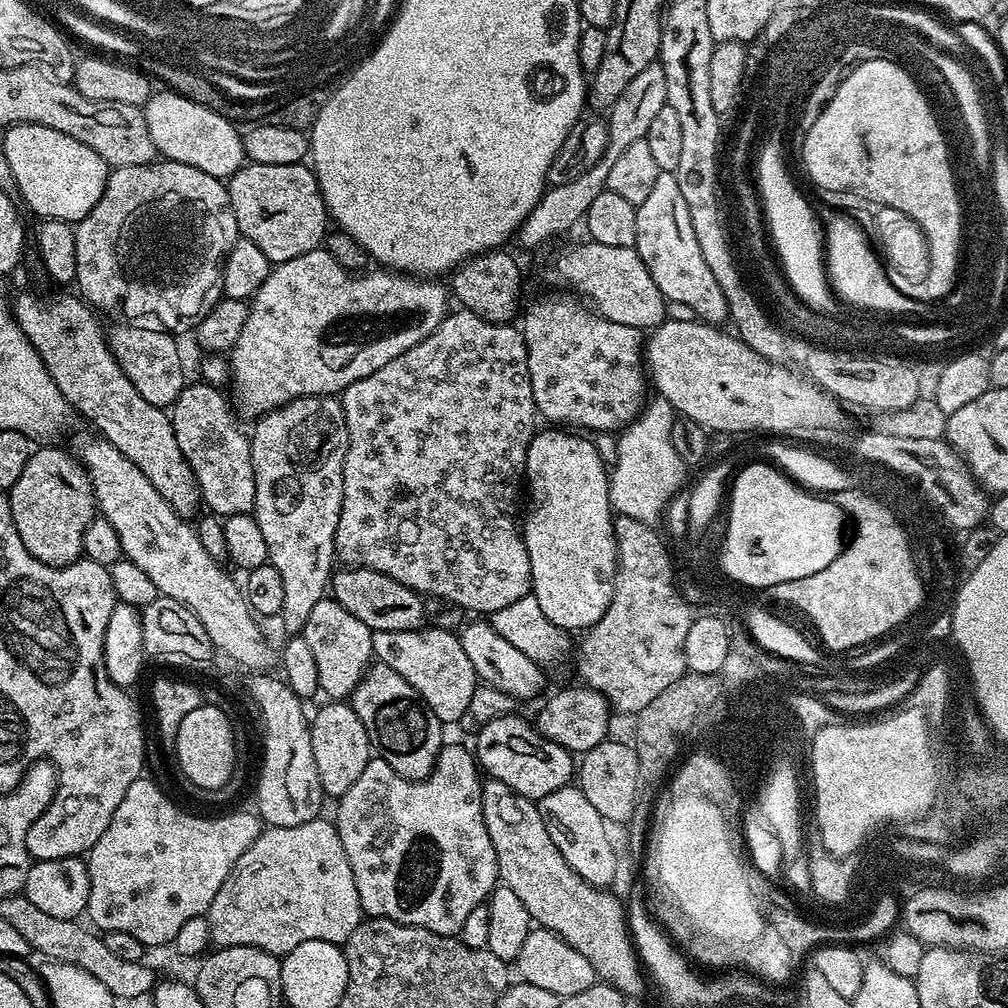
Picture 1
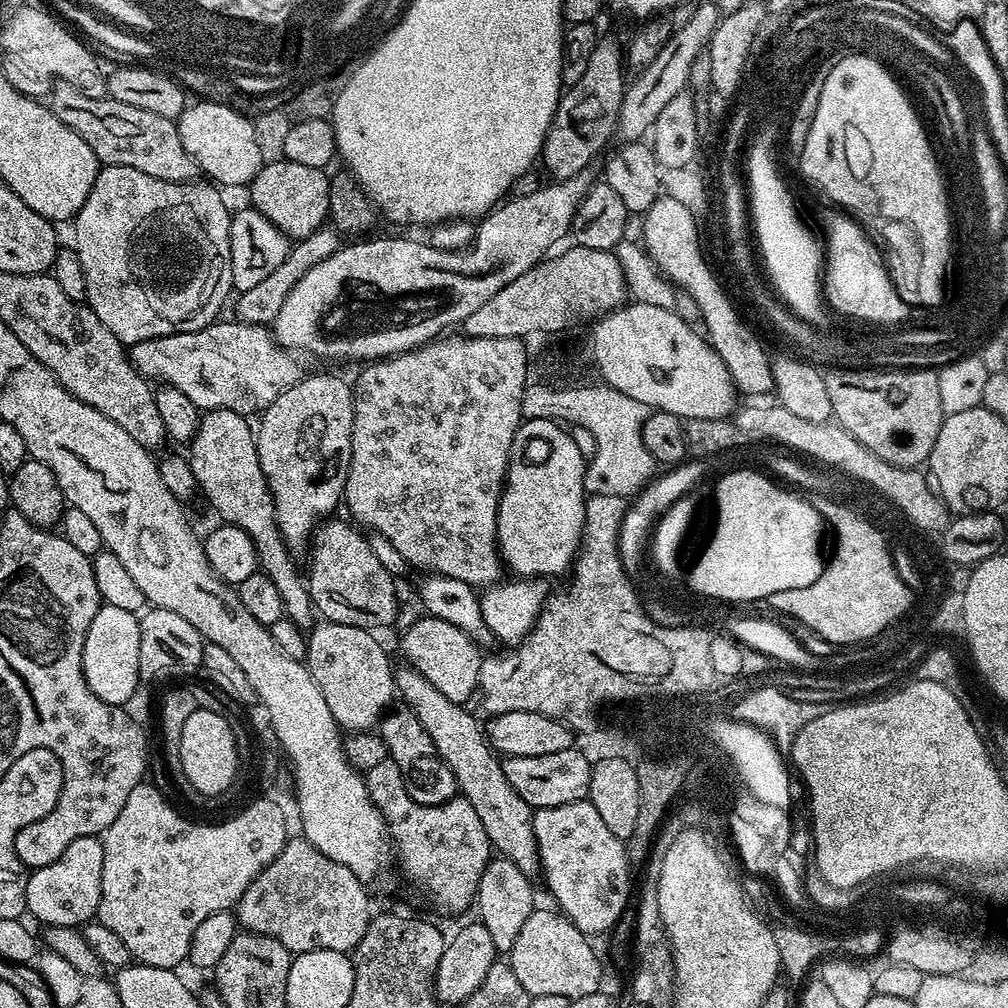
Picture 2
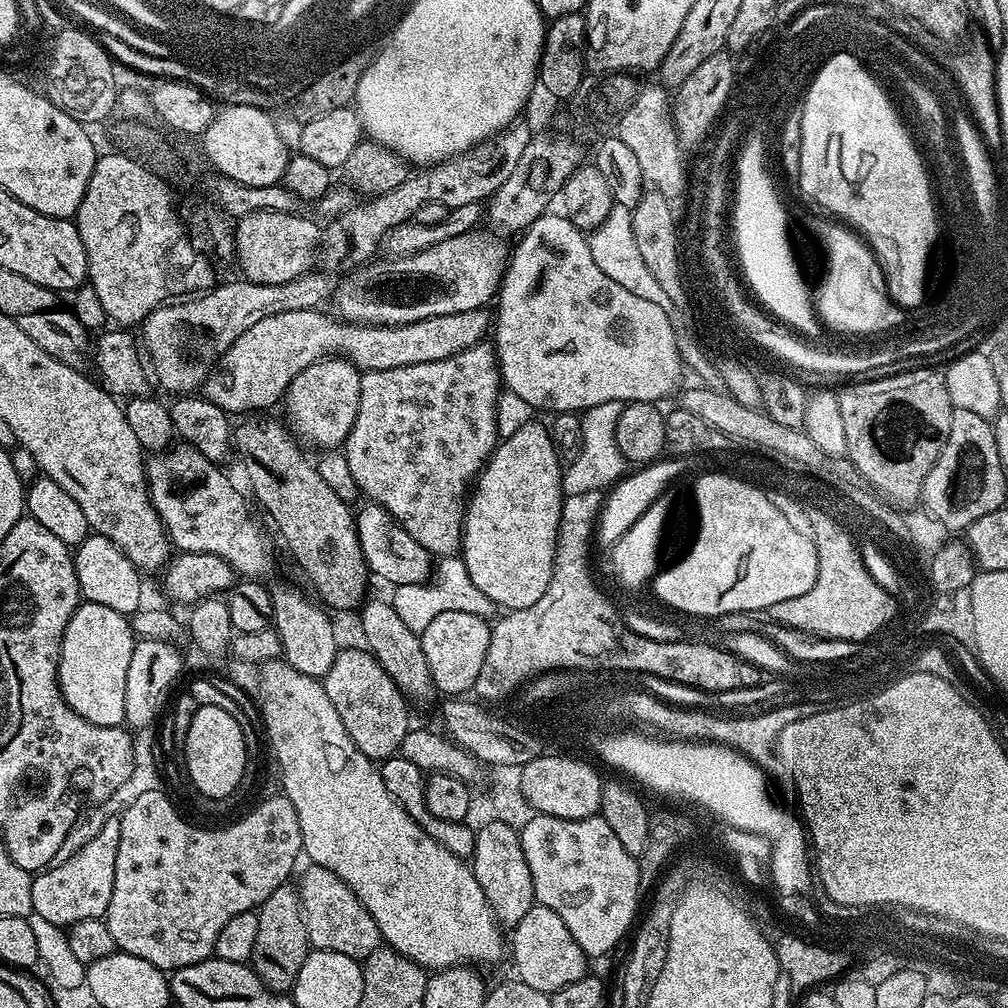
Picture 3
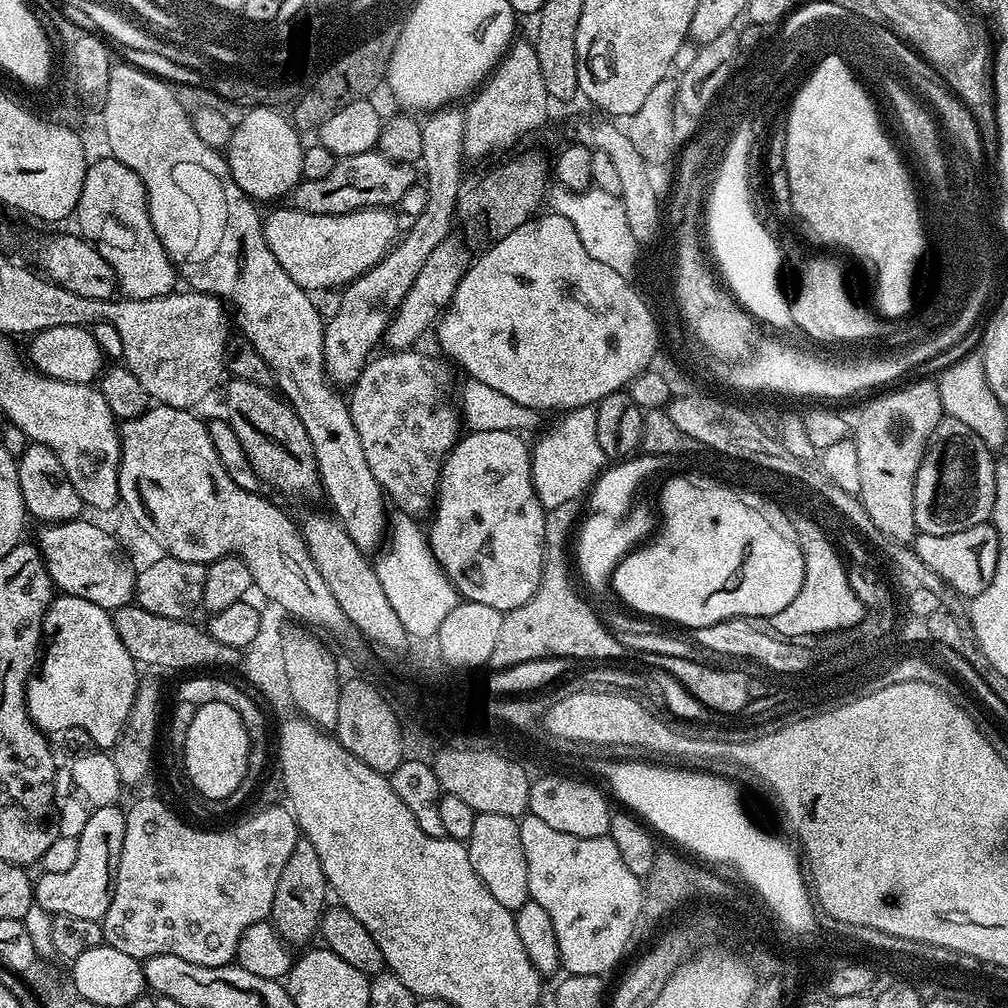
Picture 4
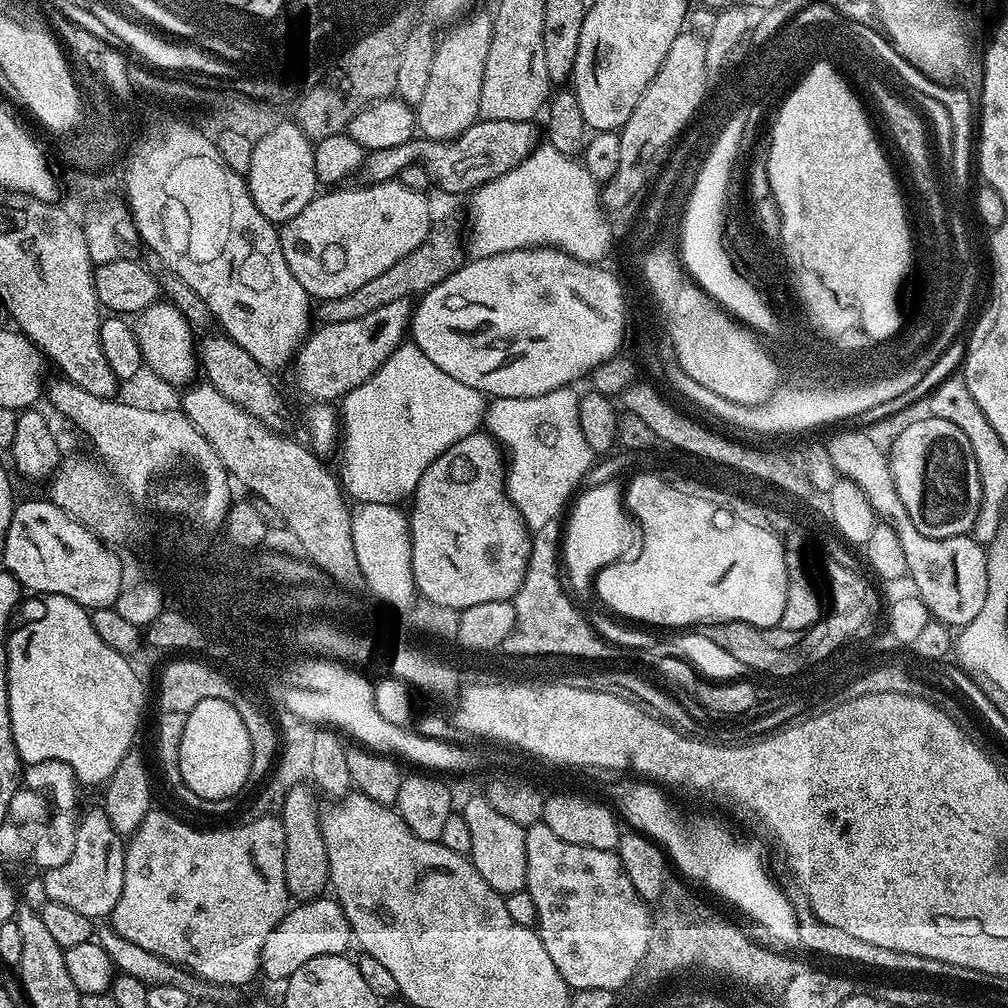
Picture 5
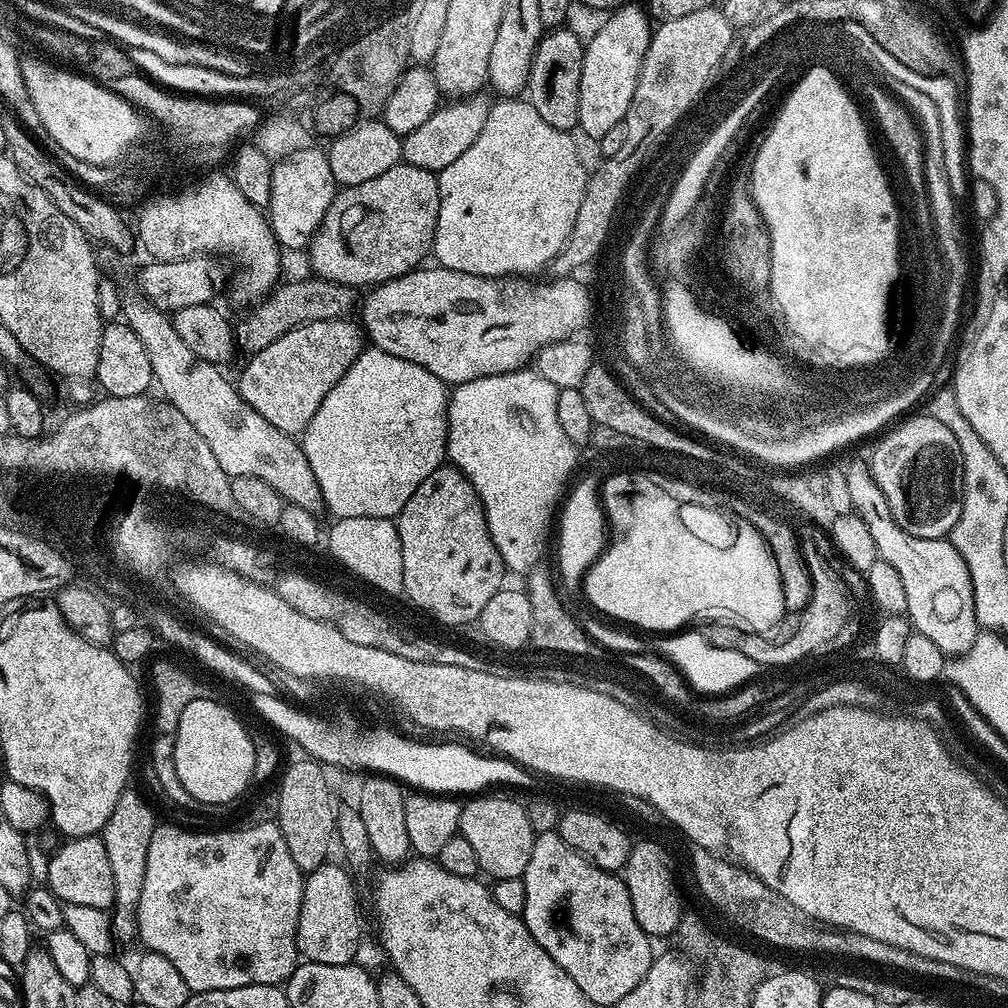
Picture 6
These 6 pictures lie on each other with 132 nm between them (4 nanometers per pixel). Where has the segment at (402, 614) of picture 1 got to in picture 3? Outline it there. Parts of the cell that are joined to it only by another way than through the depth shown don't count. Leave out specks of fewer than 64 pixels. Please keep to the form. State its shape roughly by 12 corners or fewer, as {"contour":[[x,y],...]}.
{"contour":[[281,421],[235,425],[248,484],[329,609],[369,595],[353,509]]}

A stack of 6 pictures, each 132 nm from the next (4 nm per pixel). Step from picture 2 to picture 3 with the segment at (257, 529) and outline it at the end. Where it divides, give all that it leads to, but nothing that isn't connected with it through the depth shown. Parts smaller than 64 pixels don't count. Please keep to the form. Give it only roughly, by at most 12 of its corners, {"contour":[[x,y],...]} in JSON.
{"contour":[[296,588],[272,592],[282,659],[323,678],[338,643],[329,613]]}

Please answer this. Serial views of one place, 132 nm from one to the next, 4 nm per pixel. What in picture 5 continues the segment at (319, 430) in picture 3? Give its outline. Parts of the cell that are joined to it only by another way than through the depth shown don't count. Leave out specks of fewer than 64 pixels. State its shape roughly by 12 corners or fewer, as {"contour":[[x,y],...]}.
{"contour":[[469,11],[436,45],[414,108],[421,137],[481,119],[493,13]]}

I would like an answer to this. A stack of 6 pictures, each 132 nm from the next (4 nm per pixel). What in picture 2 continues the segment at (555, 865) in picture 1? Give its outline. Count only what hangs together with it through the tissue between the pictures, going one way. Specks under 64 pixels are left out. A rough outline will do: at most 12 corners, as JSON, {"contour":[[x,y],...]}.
{"contour":[[397,667],[394,688],[493,849],[540,872],[534,810],[481,721]]}

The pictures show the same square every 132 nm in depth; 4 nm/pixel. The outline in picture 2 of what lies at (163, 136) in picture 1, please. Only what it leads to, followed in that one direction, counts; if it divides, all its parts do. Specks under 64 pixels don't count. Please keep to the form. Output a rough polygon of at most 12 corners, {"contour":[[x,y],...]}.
{"contour":[[209,100],[176,129],[217,185],[251,185],[266,160],[253,121]]}

